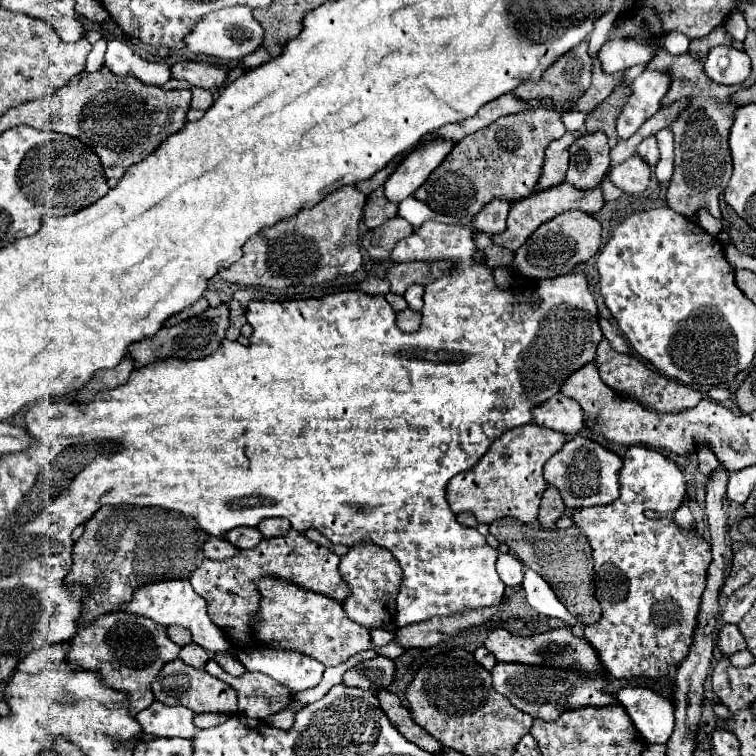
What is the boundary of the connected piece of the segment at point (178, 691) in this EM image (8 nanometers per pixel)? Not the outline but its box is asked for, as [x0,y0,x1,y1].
[151,659,237,713]

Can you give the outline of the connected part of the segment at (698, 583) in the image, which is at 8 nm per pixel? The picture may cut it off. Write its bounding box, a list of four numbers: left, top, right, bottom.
[571,447,711,681]

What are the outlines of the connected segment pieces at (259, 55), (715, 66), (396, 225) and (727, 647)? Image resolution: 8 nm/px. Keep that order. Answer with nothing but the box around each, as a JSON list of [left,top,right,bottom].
[[243,47,271,69],[705,47,751,85],[363,217,413,261],[717,625,745,655]]

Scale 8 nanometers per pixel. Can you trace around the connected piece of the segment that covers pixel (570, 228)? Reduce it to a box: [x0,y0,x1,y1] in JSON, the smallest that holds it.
[513,211,601,279]

